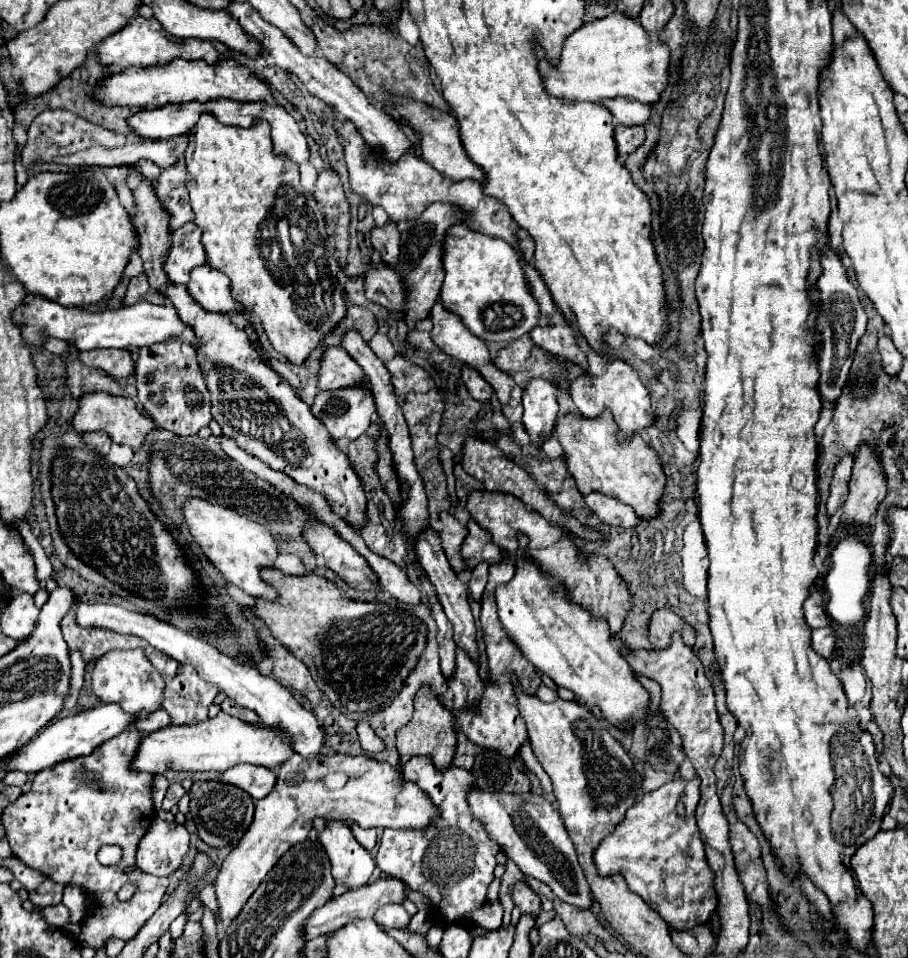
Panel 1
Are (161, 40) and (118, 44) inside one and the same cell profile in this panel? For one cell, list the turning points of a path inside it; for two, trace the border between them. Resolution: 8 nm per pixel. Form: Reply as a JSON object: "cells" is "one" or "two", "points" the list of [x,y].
{"cells":"one","points":[[139,43]]}

